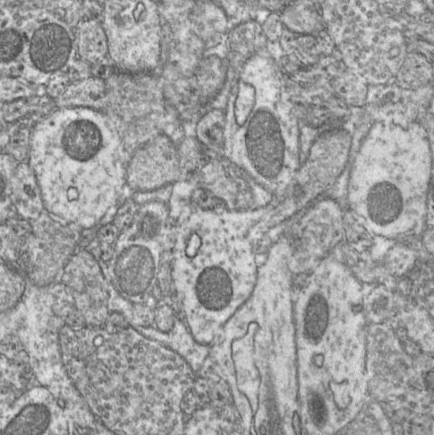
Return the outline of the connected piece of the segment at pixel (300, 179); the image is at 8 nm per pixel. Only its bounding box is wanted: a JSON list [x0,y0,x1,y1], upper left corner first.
[172,126,351,345]

